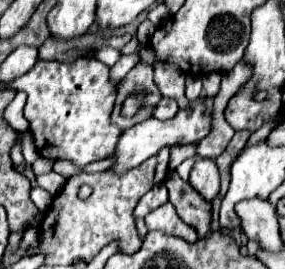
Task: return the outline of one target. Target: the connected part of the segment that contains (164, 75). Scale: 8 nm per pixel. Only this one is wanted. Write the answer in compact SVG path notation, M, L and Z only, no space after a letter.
M161 62L155 66L155 82L159 82L159 90L163 96L171 96L177 100L179 108L187 110L189 100L185 98L185 74L177 66Z

